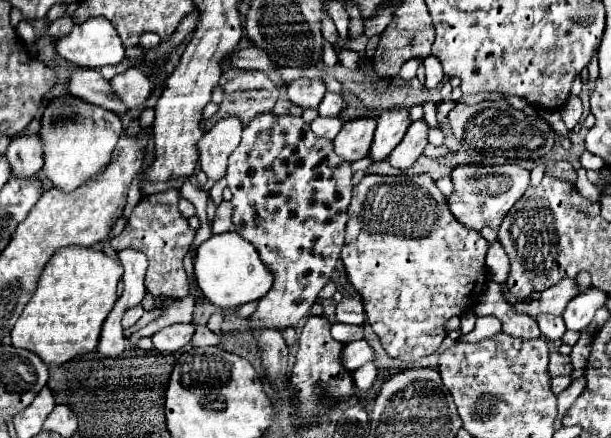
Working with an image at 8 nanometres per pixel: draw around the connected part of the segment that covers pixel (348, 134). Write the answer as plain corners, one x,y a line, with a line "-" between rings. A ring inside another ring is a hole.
356,118
348,120
338,136
334,138
334,152
346,162
360,160
370,150
370,140
374,136
376,120
374,118

